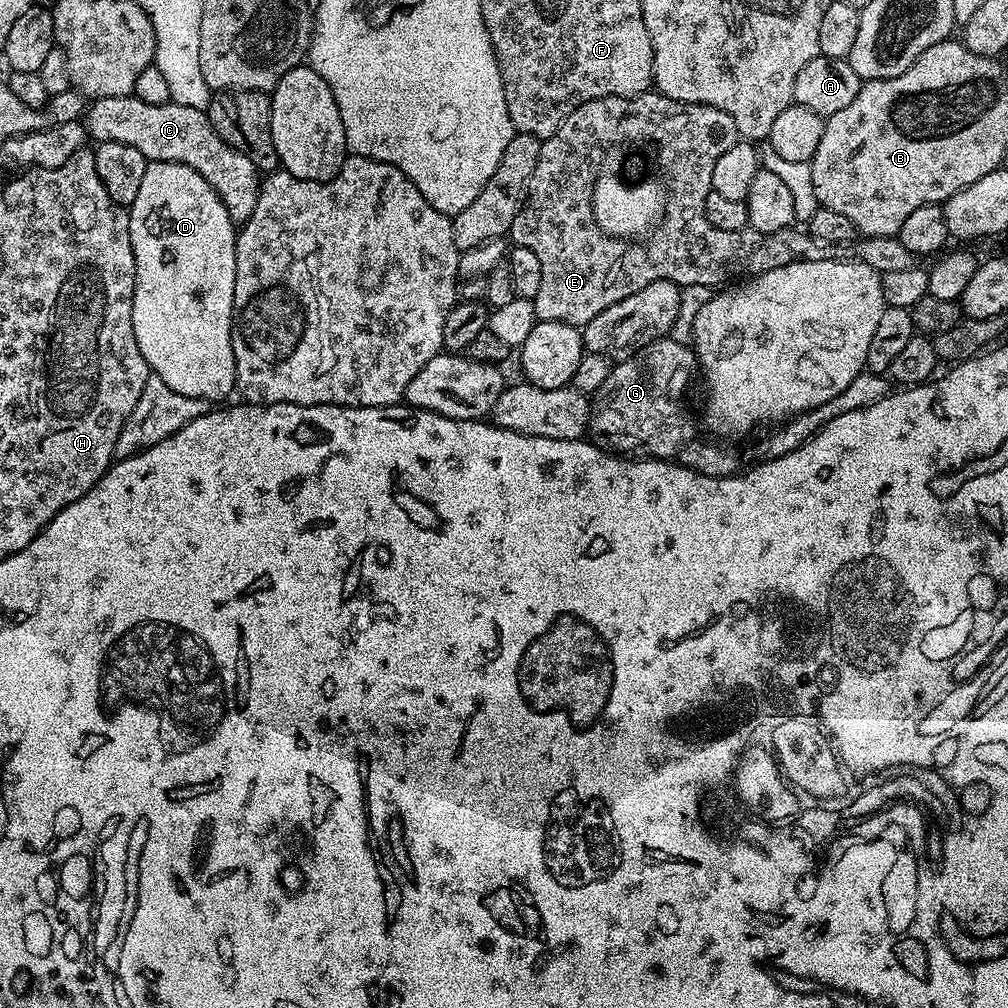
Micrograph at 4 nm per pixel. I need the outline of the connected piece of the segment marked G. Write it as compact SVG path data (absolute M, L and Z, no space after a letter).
M649 340L621 360L624 360L621 364L613 363L606 382L602 382L591 401L587 430L591 443L625 458L679 462L710 478L739 473L749 463L746 453L709 438L701 425L692 424L684 413L680 403L692 380L692 371L695 373L698 368L696 353L685 341Z

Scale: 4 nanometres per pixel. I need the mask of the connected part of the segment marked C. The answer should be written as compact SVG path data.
M134 95L92 100L86 112L86 132L91 139L93 136L93 141L96 142L126 142L126 146L134 146L142 150L142 154L149 162L154 160L178 162L198 170L198 174L202 174L202 178L206 178L206 182L210 182L212 189L220 195L220 200L226 206L233 222L243 222L250 218L250 214L254 214L254 206L260 197L261 173L254 166L254 162L246 158L246 154L235 152L216 133L214 126L208 120L207 111L203 108L187 108L171 102L150 106Z

